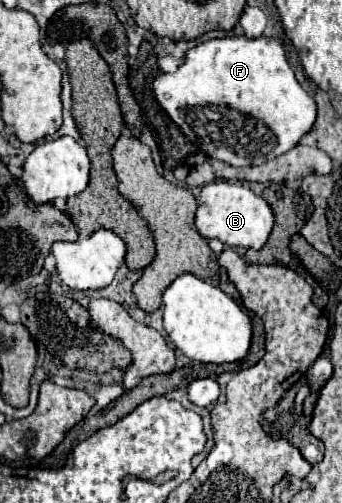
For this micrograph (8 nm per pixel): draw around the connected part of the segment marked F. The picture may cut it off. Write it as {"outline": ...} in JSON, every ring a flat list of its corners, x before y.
{"outline":[[246,36,206,40,184,54,184,62,176,72,156,74,152,90,158,104,182,130,186,140,194,142,194,146,210,158,230,166,258,166,288,152,316,122,314,98,298,84,280,42,268,36,252,40]]}

